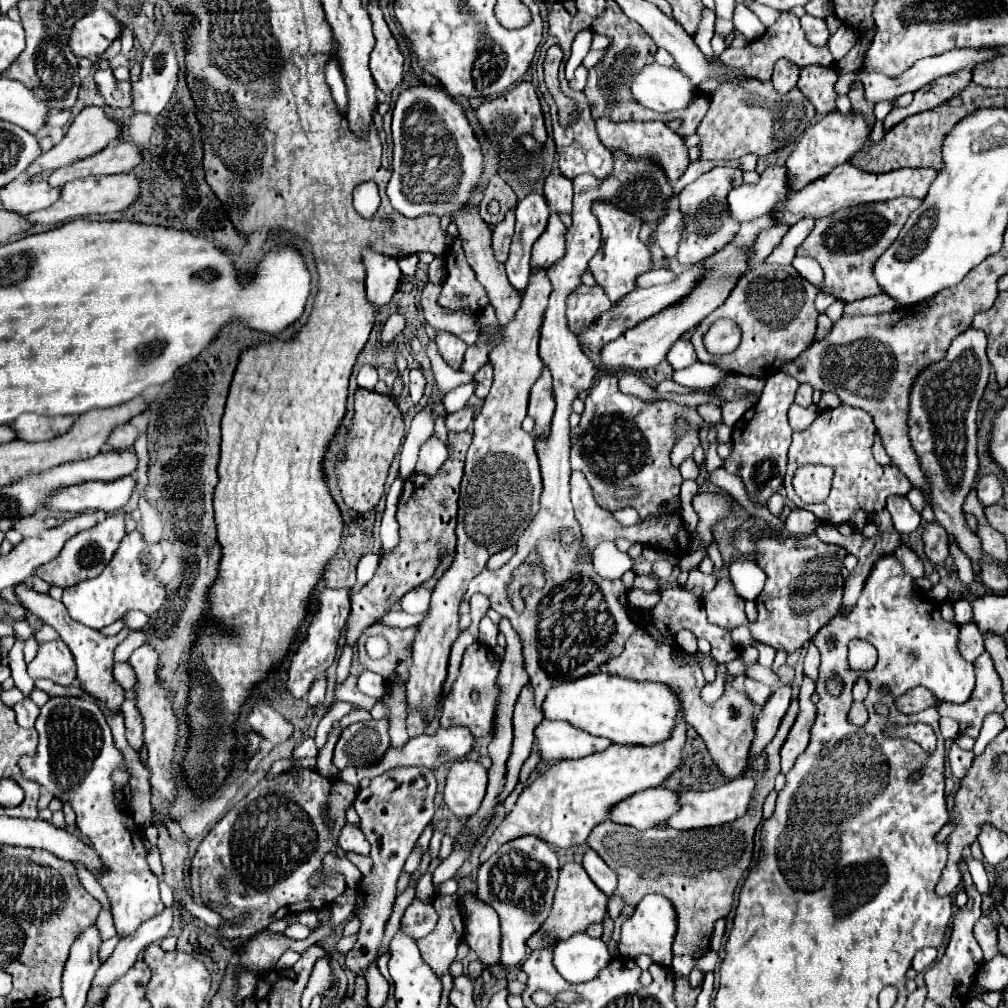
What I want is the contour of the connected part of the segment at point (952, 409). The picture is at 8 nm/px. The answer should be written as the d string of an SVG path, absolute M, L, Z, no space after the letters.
M969 328L959 334L951 342L945 360L931 364L931 368L925 368L925 372L921 372L917 384L913 384L909 408L909 436L931 482L929 502L933 506L937 522L947 530L951 538L955 538L957 546L969 556L973 564L979 564L983 560L981 540L967 526L961 506L977 476L975 418L991 374L991 364L987 360L985 348L985 332Z

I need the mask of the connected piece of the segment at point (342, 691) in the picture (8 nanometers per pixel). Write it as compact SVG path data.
M349 674L345 678L345 682L335 686L335 700L345 700L345 702L357 704L357 706L361 706L365 710L371 710L375 706L375 702L377 702L375 698L365 696L363 692L357 690L357 676L353 676L353 674Z

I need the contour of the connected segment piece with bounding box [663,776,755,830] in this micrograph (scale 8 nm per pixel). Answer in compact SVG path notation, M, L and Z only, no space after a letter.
M741 776L737 780L729 780L727 784L699 792L699 790L683 790L679 792L679 804L681 808L663 822L667 828L677 828L677 830L691 830L691 828L707 828L707 826L717 826L717 824L729 824L745 814L745 808L749 808L749 796L753 796L755 780L753 776Z

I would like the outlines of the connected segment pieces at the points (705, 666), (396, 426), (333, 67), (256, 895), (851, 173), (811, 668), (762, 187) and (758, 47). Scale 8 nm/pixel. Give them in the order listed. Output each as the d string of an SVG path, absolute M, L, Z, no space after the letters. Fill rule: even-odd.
M701 654L701 660L703 660L701 670L703 670L703 674L705 674L705 680L707 680L707 682L713 682L713 680L715 680L715 666L713 666L713 658L711 658L709 654Z
M357 388L351 430L345 438L345 450L341 452L339 462L335 464L343 502L351 510L369 512L377 506L379 498L383 496L387 470L401 446L401 440L403 440L403 416L399 408L393 404L391 396Z
M333 50L333 56L325 68L325 76L327 76L327 82L331 86L331 92L333 92L333 98L339 106L339 110L345 114L345 106L347 106L347 92L345 92L345 84L343 84L343 76L341 76L341 68L337 68L337 54Z
M291 770L287 774L279 774L273 780L261 780L241 802L237 802L203 838L199 844L189 870L189 884L193 896L199 898L207 908L213 908L221 914L223 924L217 928L217 934L225 940L243 940L253 936L259 930L265 930L275 918L285 918L289 914L299 914L303 910L317 910L345 892L345 880L341 876L333 876L333 880L325 880L321 888L309 888L309 876L321 868L321 860L329 848L337 848L337 836L341 826L345 824L345 808L355 800L359 786L345 784L343 780L331 780L329 788L323 784L323 776L315 770ZM323 810L327 816L335 818L335 832L323 828ZM219 878L227 880L227 890L217 884ZM241 914L251 914L241 924L233 924L233 920Z
M845 162L845 164L837 166L833 172L829 172L829 176L823 176L821 180L807 184L801 192L797 192L797 196L791 196L789 204L785 206L785 220L789 220L789 224L795 224L805 216L821 218L821 216L829 216L841 208L851 208L857 204L877 202L877 200L891 200L891 198L899 198L899 196L923 198L929 190L931 182L935 180L935 176L937 176L935 168L901 168L901 170L893 170L889 174L873 174L873 172L859 170L851 162Z
M813 642L809 644L807 654L805 654L803 674L805 674L807 678L811 678L813 682L817 682L817 676L819 676L819 652L817 652L817 646L815 646Z
M769 166L755 184L741 184L727 194L729 216L743 224L751 222L773 208L773 200L779 200L787 190L785 166Z
M781 12L781 16L777 18L777 22L773 26L769 26L765 30L765 34L753 42L749 42L747 46L743 48L733 48L729 46L721 56L719 60L729 64L729 66L737 66L737 68L743 68L745 72L753 74L757 80L761 82L767 82L771 80L771 74L773 74L773 66L777 60L781 58L787 58L791 60L793 64L797 64L799 68L805 68L805 66L831 66L833 64L833 56L829 52L829 48L817 48L813 46L807 38L805 38L805 32L801 30L799 26L799 18L791 12Z

